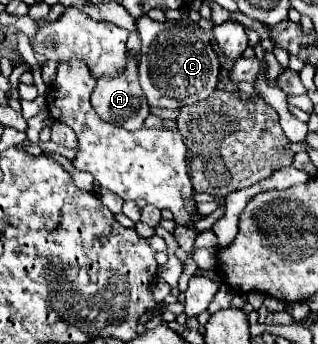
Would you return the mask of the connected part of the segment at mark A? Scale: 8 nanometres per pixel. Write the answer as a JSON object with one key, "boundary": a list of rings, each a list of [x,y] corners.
{"boundary":[[[129,58],[119,78],[99,78],[91,94],[91,106],[101,120],[117,124],[125,130],[139,130],[149,116],[147,100],[137,78],[137,64]]]}

